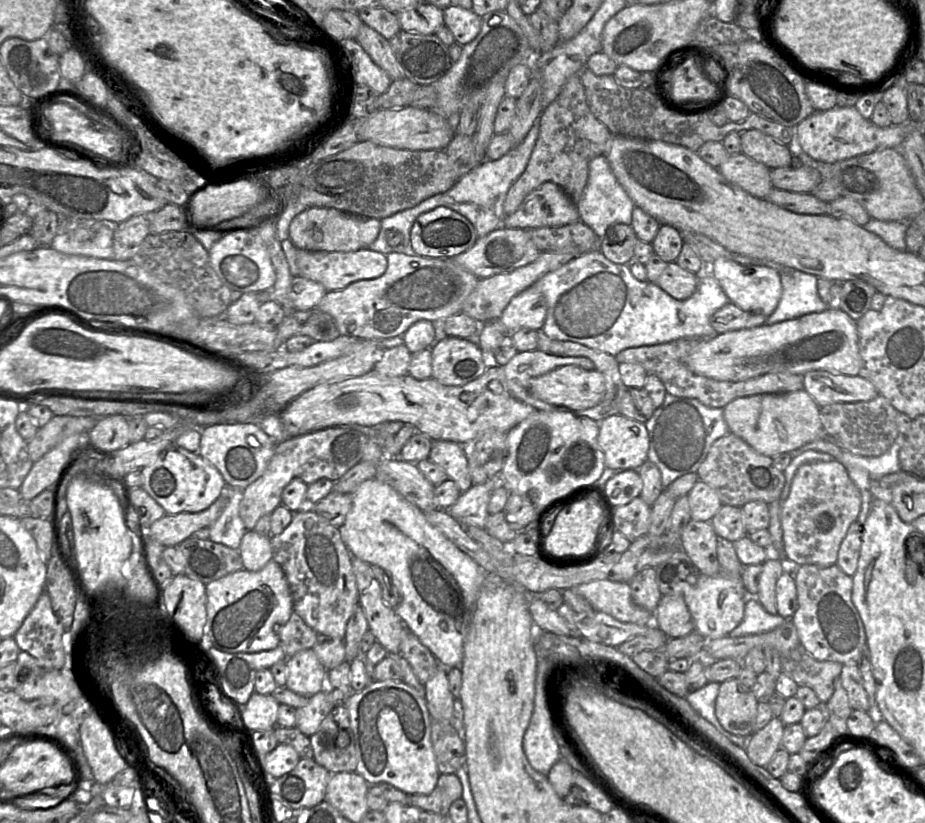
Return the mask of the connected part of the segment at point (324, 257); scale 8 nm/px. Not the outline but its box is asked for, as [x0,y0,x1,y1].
[296,248,387,292]

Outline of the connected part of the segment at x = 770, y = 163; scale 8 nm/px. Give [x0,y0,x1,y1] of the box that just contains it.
[740,129,792,169]

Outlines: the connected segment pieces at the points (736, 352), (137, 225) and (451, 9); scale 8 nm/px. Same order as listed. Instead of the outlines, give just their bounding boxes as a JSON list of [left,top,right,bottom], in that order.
[[686,308,861,382],[113,215,150,260],[443,6,482,46]]

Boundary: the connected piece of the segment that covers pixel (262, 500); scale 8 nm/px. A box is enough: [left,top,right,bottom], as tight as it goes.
[239,427,368,530]

